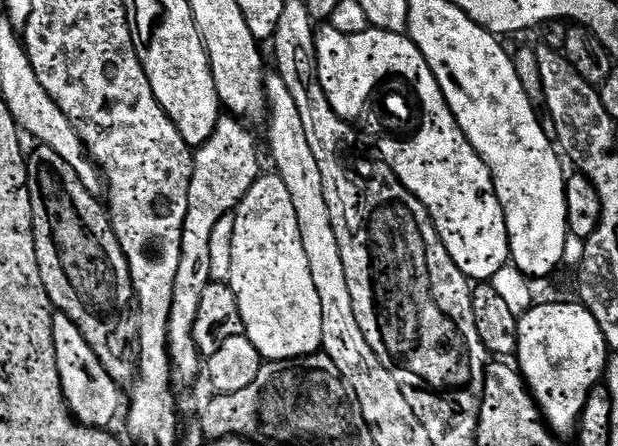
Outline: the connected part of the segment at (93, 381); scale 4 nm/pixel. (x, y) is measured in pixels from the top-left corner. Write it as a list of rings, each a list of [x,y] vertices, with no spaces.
[[[55,312],[54,342],[56,343],[56,367],[60,371],[60,383],[71,413],[87,425],[109,430],[110,424],[117,419],[118,412],[120,412],[119,417],[123,412],[123,390],[112,379],[112,375],[108,375],[96,351],[92,351],[88,339],[80,333],[80,327],[64,313]]]

